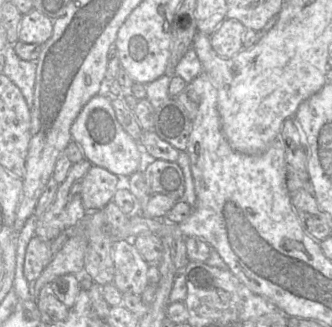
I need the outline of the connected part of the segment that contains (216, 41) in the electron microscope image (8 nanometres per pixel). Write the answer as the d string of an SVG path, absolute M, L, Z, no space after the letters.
M226 18L210 35L214 51L223 58L231 58L243 48L246 27L238 20Z

